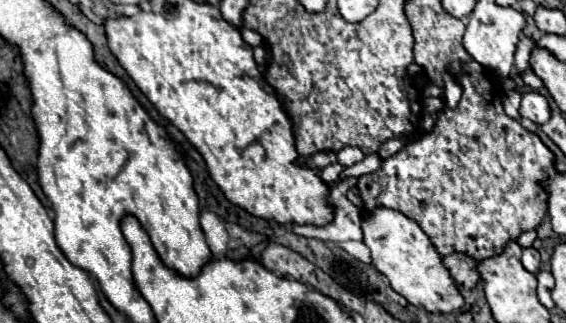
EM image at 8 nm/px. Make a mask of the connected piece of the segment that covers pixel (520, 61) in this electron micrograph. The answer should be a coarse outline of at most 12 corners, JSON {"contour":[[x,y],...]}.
{"contour":[[521,36],[515,50],[515,74],[529,68],[533,40]]}

